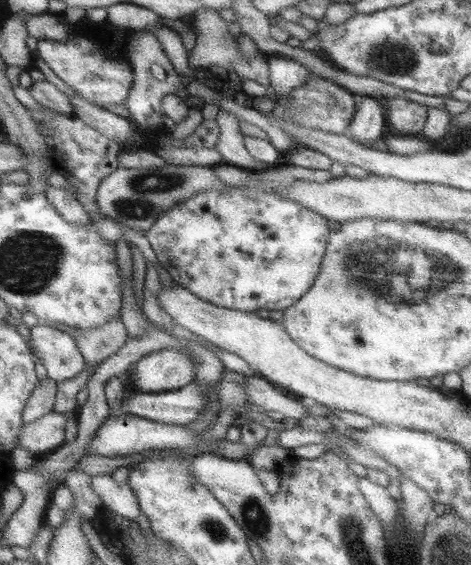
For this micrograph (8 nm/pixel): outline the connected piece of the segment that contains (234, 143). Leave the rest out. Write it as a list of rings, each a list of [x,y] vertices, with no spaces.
[[[220,109],[216,121],[220,127],[220,137],[215,145],[217,151],[224,157],[226,163],[250,171],[269,171],[282,166],[278,164],[268,164],[261,160],[256,160],[246,148],[246,136],[240,131],[239,118]]]

